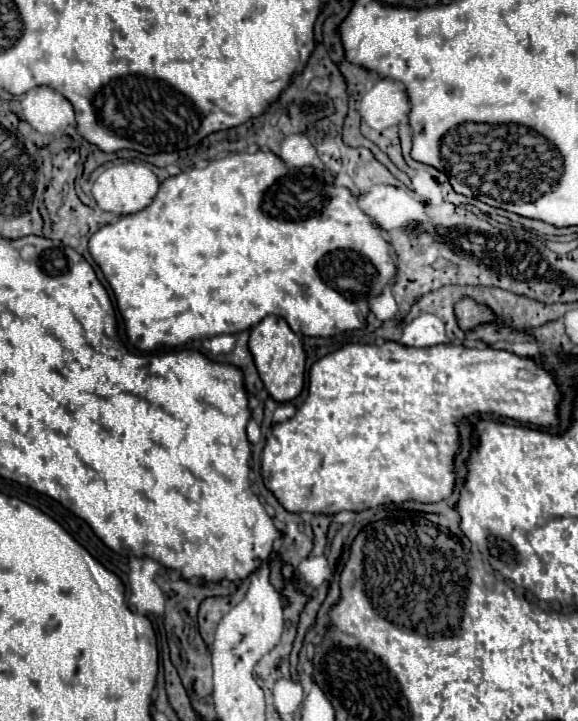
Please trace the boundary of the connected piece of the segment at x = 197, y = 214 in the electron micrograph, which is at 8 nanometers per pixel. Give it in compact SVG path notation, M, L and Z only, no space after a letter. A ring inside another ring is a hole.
M258 149L256 153L232 153L224 159L210 161L204 169L190 169L176 177L168 177L146 209L132 215L122 215L118 221L104 225L100 231L96 231L90 237L90 255L102 269L106 281L116 295L116 305L124 317L130 343L144 353L160 351L164 347L178 347L190 341L204 341L222 333L234 335L252 329L266 315L286 319L294 333L306 337L332 337L336 333L362 329L370 313L370 301L376 295L382 295L382 291L390 287L390 281L396 277L394 255L390 255L390 243L384 237L384 231L376 227L376 223L372 223L372 219L358 207L358 199L348 187L338 185L336 177L326 169L288 167L276 153L262 149ZM302 285L308 287L310 301L304 299Z

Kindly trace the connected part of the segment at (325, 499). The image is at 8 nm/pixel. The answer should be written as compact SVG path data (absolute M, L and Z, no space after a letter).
M388 341L382 347L348 343L310 369L308 397L286 423L276 423L262 451L264 485L292 513L364 511L386 503L438 503L454 491L454 457L460 453L458 423L476 413L508 417L542 429L558 427L562 393L556 377L530 357L494 347L436 345L426 349Z

